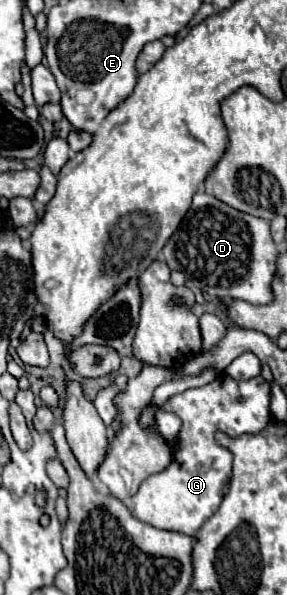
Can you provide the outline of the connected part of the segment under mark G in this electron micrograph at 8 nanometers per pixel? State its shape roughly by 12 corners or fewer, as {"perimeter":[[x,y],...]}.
{"perimeter":[[225,374],[171,396],[183,422],[171,464],[131,514],[195,536],[231,482],[215,442],[271,422],[269,382]]}

